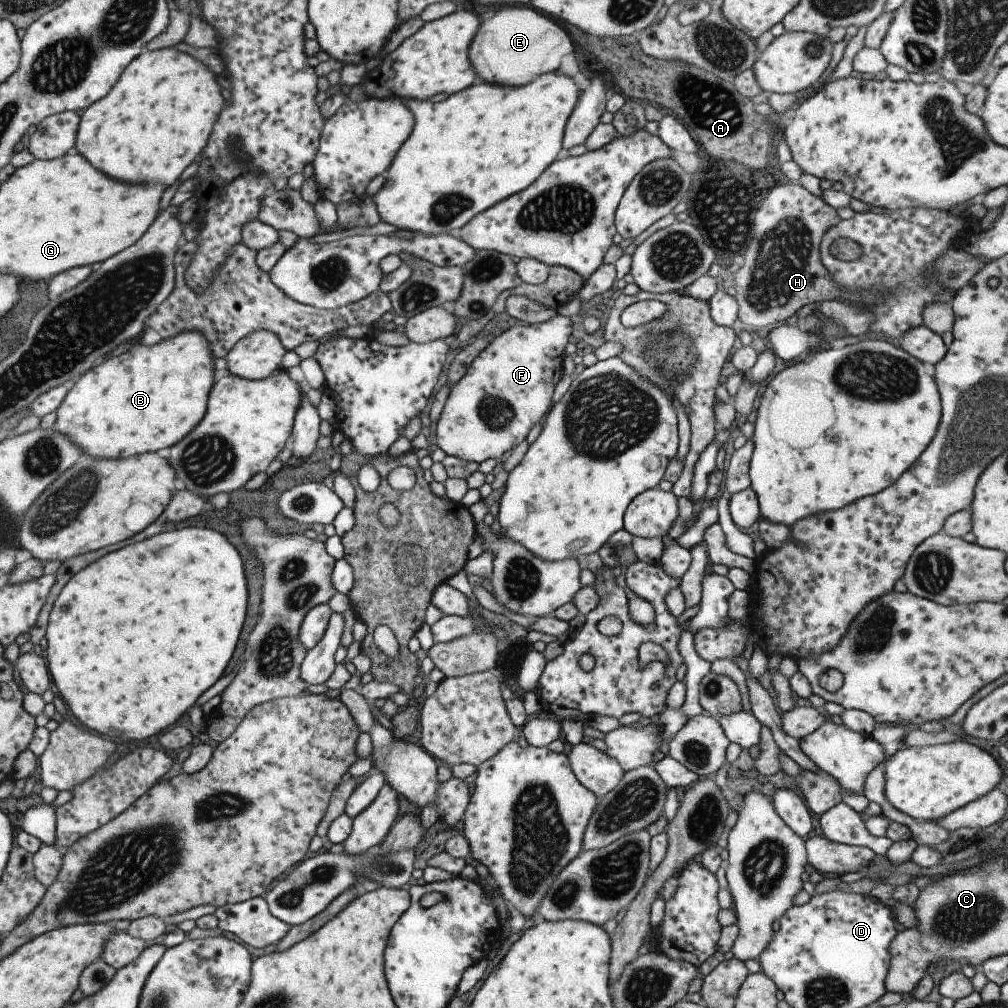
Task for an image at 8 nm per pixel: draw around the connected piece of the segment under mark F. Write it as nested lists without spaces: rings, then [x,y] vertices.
[[[553,314],[549,320],[545,320],[545,322],[533,323],[533,324],[517,324],[511,326],[504,332],[500,333],[499,336],[493,337],[491,342],[481,350],[481,352],[471,361],[469,368],[465,371],[465,374],[459,378],[459,380],[450,388],[448,392],[447,398],[445,399],[443,408],[439,414],[439,418],[436,420],[436,428],[435,428],[435,444],[437,448],[440,448],[446,455],[455,456],[455,458],[460,458],[461,460],[467,462],[483,462],[483,460],[487,460],[487,458],[495,458],[499,459],[499,456],[503,454],[503,452],[507,452],[507,450],[511,450],[517,446],[520,442],[525,440],[525,436],[527,436],[527,432],[531,430],[531,426],[533,424],[537,424],[547,412],[549,412],[549,408],[551,408],[551,394],[553,394],[553,388],[557,382],[559,382],[559,378],[561,378],[561,374],[563,370],[561,369],[561,363],[564,359],[564,351],[565,344],[567,344],[567,340],[569,340],[569,335],[571,334],[571,320],[569,317],[561,316],[561,314]]]

